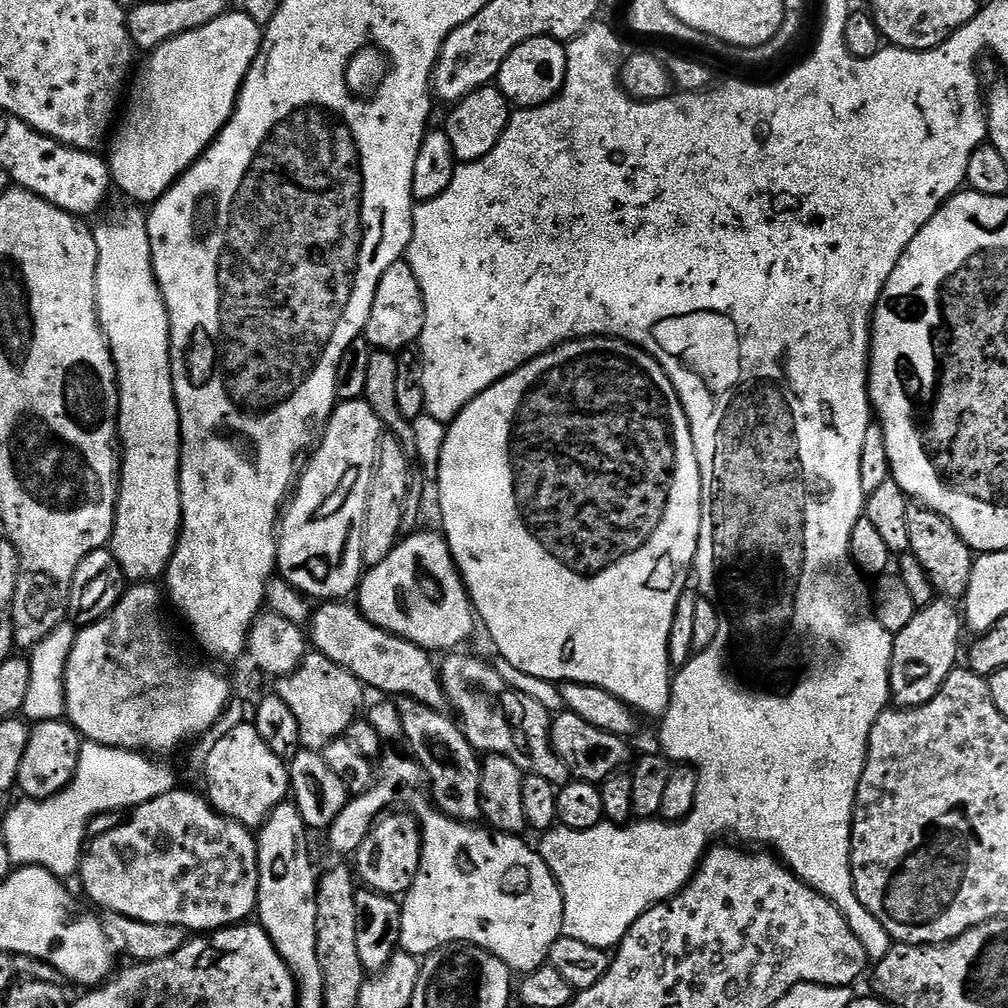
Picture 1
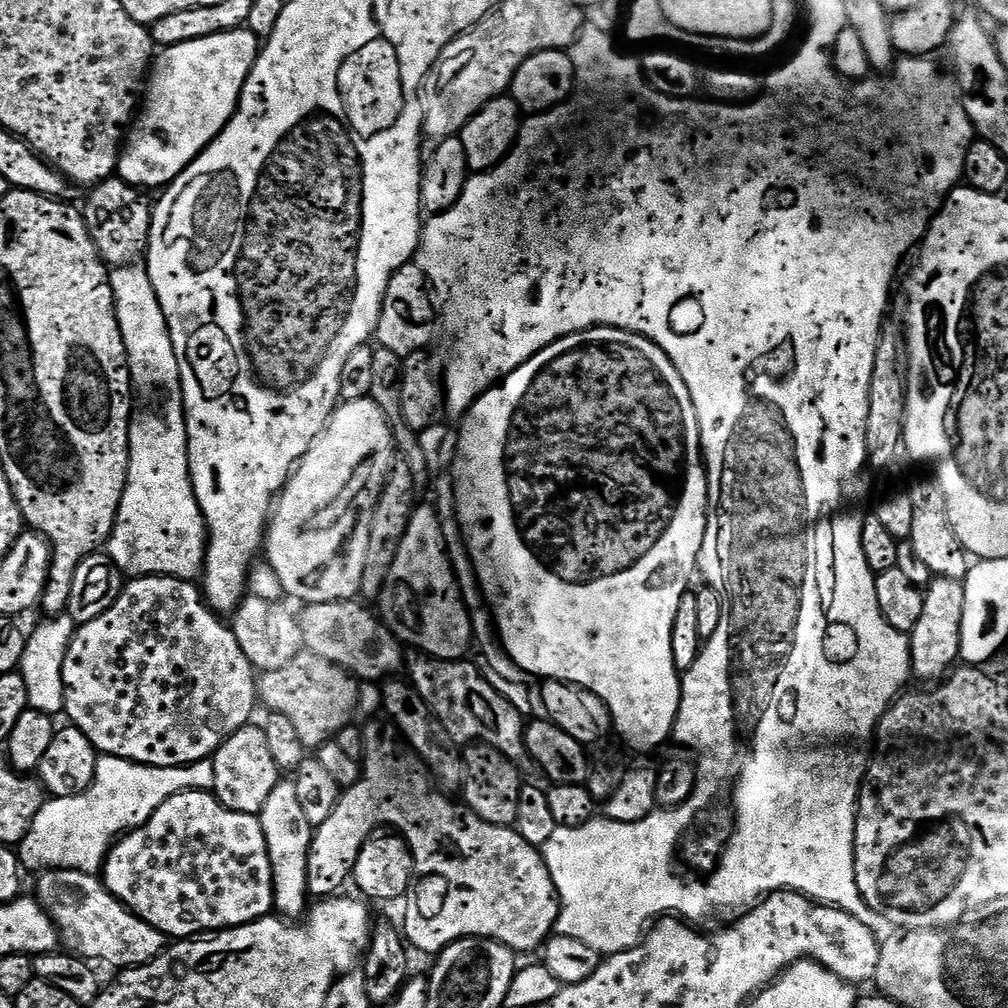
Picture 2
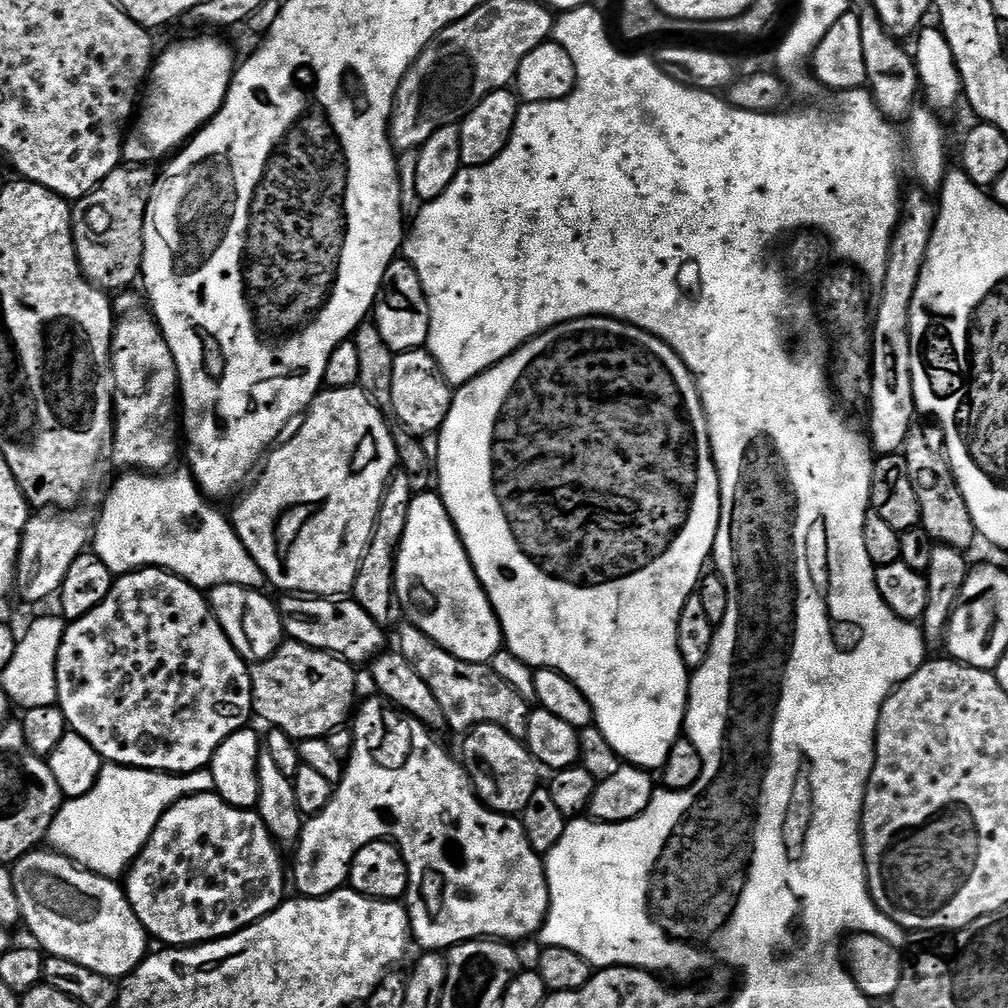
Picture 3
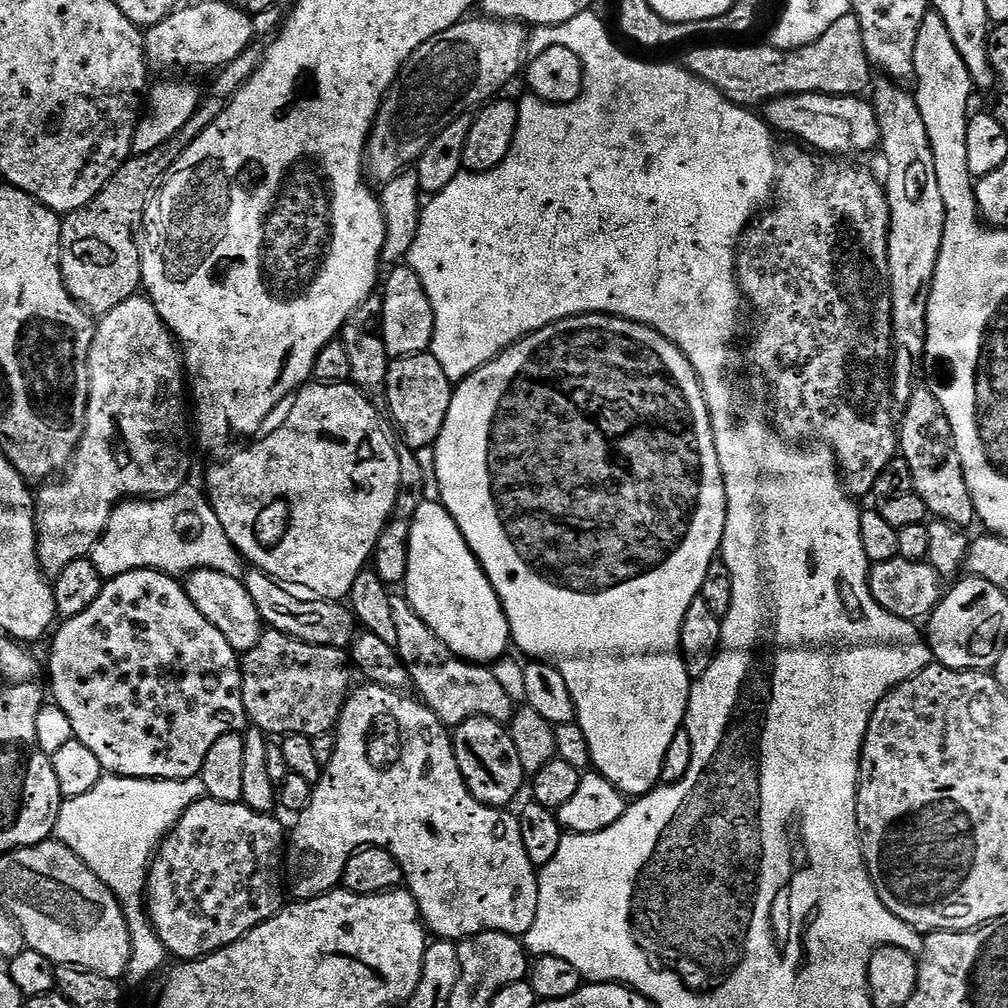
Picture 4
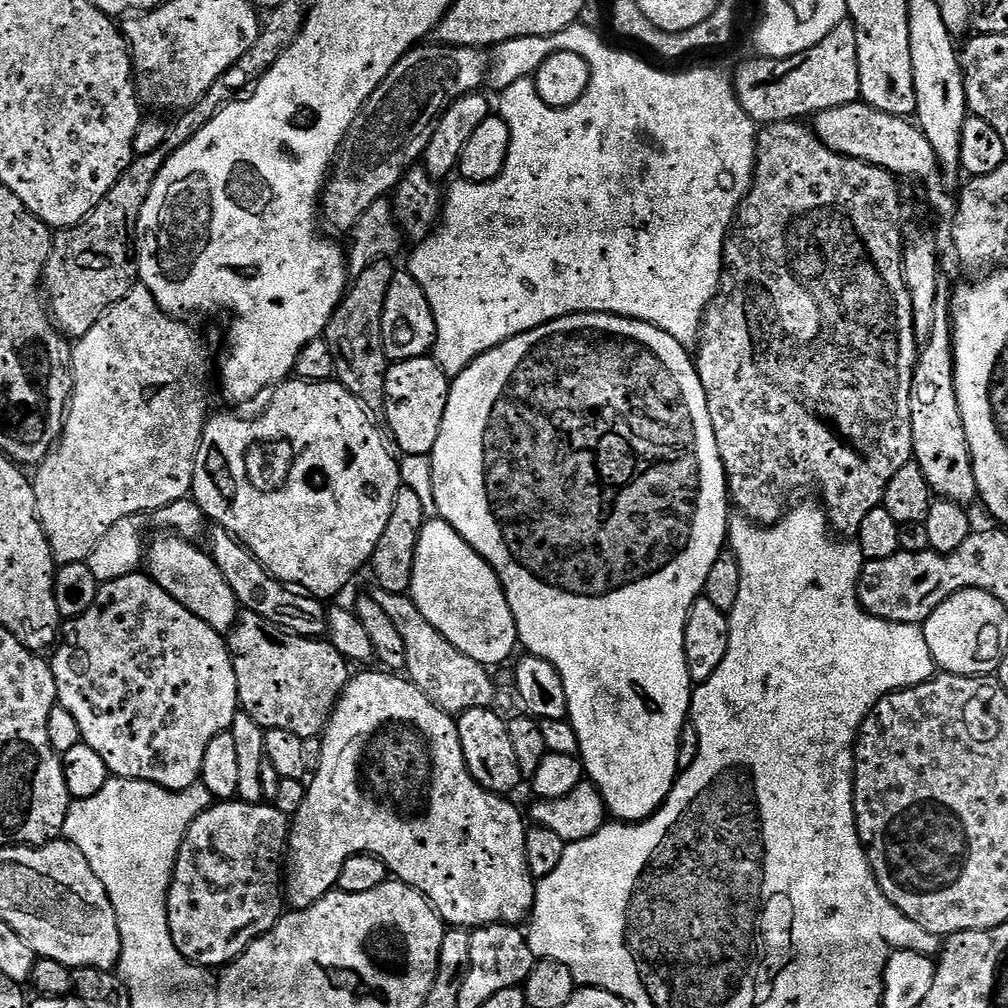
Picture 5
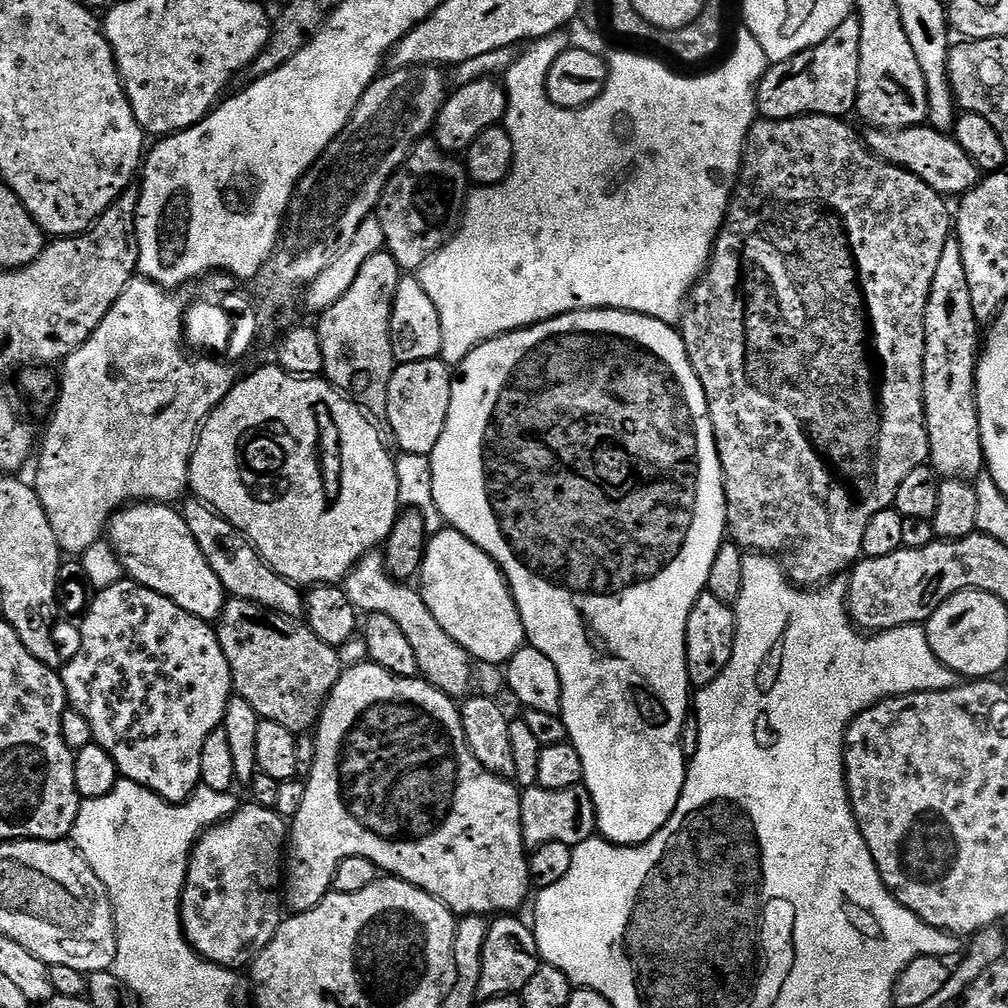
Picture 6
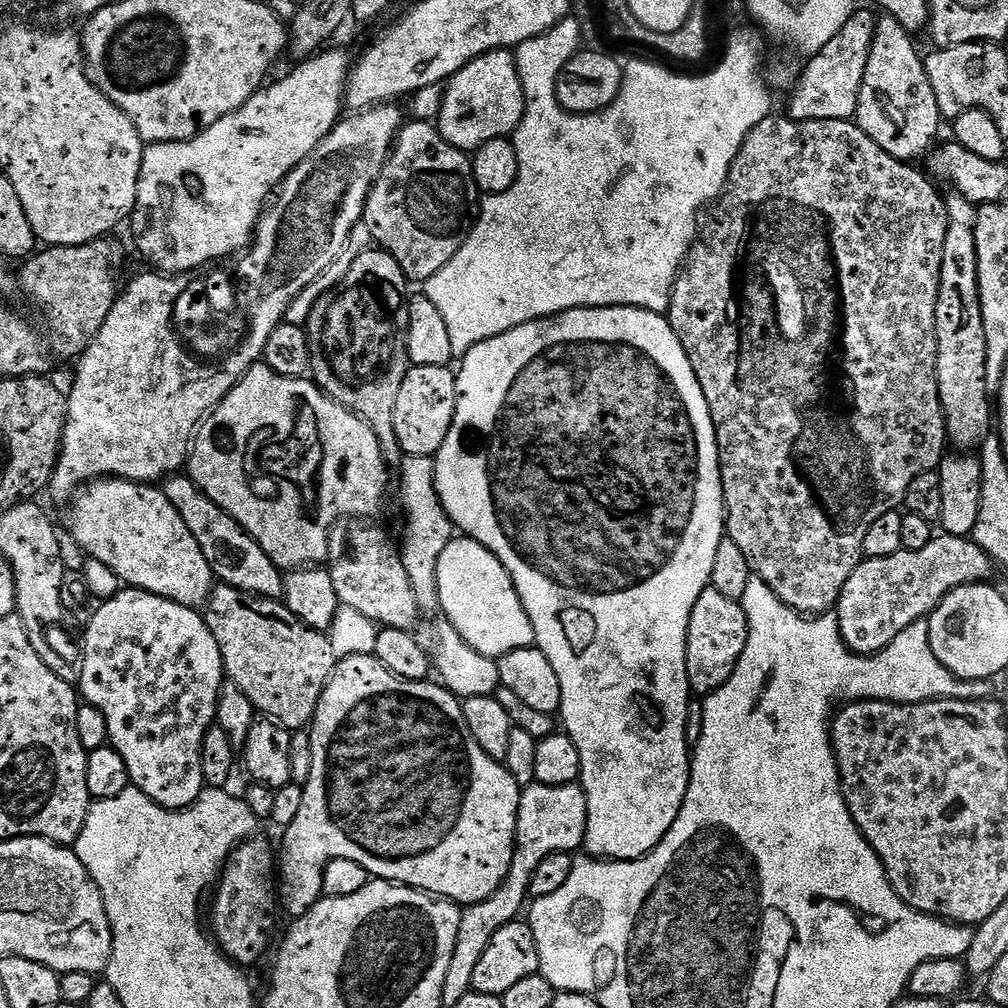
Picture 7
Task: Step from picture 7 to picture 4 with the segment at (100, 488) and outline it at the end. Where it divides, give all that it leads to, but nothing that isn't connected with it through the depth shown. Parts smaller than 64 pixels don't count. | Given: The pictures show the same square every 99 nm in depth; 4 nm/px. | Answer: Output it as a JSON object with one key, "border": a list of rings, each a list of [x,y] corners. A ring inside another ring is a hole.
{"border":[[[201,568],[197,572],[187,573],[183,585],[190,602],[198,606],[202,618],[206,618],[206,622],[210,622],[210,626],[214,626],[218,634],[226,638],[226,642],[230,642],[237,654],[249,652],[254,650],[254,646],[258,646],[258,642],[264,637],[266,625],[261,620],[258,606],[254,606],[254,598],[250,598],[250,590],[241,577],[218,574],[214,570]]]}

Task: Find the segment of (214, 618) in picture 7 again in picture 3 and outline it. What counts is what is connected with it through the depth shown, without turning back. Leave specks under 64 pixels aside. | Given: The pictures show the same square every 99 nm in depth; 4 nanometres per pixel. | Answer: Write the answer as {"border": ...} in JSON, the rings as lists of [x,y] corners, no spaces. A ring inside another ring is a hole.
{"border":[[[288,638],[273,656],[255,661],[250,671],[253,713],[261,716],[269,729],[282,730],[297,742],[331,737],[339,733],[353,715],[357,703],[357,669],[332,652],[323,652]]]}

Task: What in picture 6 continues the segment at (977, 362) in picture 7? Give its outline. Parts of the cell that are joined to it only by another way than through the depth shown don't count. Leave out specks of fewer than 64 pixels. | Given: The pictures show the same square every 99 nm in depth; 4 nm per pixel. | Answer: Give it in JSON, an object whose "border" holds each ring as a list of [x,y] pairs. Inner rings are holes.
{"border":[[[949,238],[946,242],[934,270],[934,282],[930,286],[930,298],[926,302],[924,333],[926,354],[922,362],[922,394],[924,421],[930,438],[928,464],[941,480],[975,482],[986,472],[976,405],[976,361],[982,348],[982,328],[976,323],[974,306],[970,306],[970,286],[966,283],[966,266],[962,266],[962,246],[954,238]]]}

